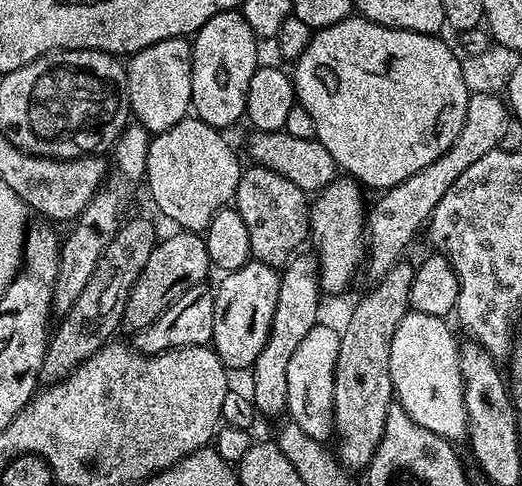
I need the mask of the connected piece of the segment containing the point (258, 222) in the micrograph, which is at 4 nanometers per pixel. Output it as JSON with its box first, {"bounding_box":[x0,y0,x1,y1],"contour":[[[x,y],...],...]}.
{"bounding_box":[234,166,310,270],"contour":[[[259,166],[245,167],[240,174],[236,187],[234,207],[242,214],[246,230],[250,230],[250,250],[253,260],[261,260],[266,266],[283,270],[301,251],[300,248],[309,239],[310,196],[290,178],[282,178],[269,168]]]}

